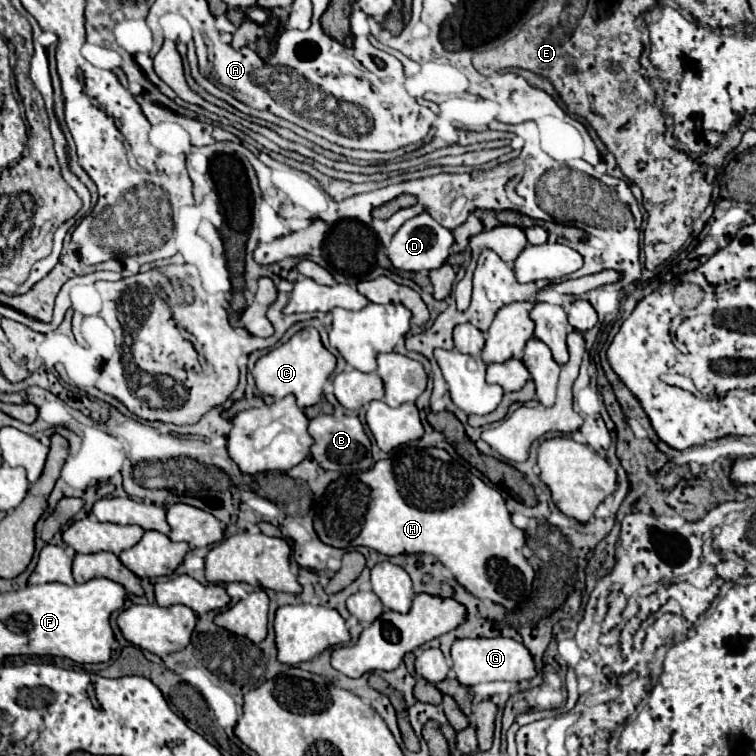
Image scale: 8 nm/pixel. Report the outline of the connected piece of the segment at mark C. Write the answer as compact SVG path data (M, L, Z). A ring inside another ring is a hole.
M303 328L301 332L293 334L289 342L273 348L269 354L261 356L255 362L253 378L261 394L269 394L273 398L283 398L287 394L295 394L297 404L301 408L313 406L319 402L323 394L323 384L335 370L335 356L323 346L319 332L315 328Z

